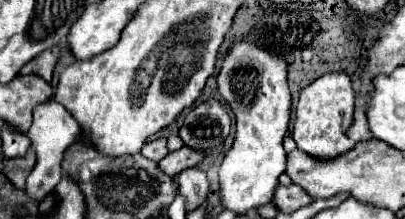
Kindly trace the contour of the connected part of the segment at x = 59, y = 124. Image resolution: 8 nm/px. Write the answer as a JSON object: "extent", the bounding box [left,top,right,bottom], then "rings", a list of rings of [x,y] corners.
{"extent":[26,100,80,200],"rings":[[[50,100],[48,104],[40,104],[40,108],[36,108],[34,112],[34,124],[28,130],[28,138],[32,140],[32,146],[36,148],[36,166],[30,172],[28,180],[26,180],[26,192],[28,196],[36,196],[36,200],[44,200],[60,182],[62,176],[62,158],[66,148],[76,142],[76,136],[80,132],[78,122],[74,120],[74,116],[70,116],[66,112],[66,108],[62,104],[56,104],[54,100]]]}

